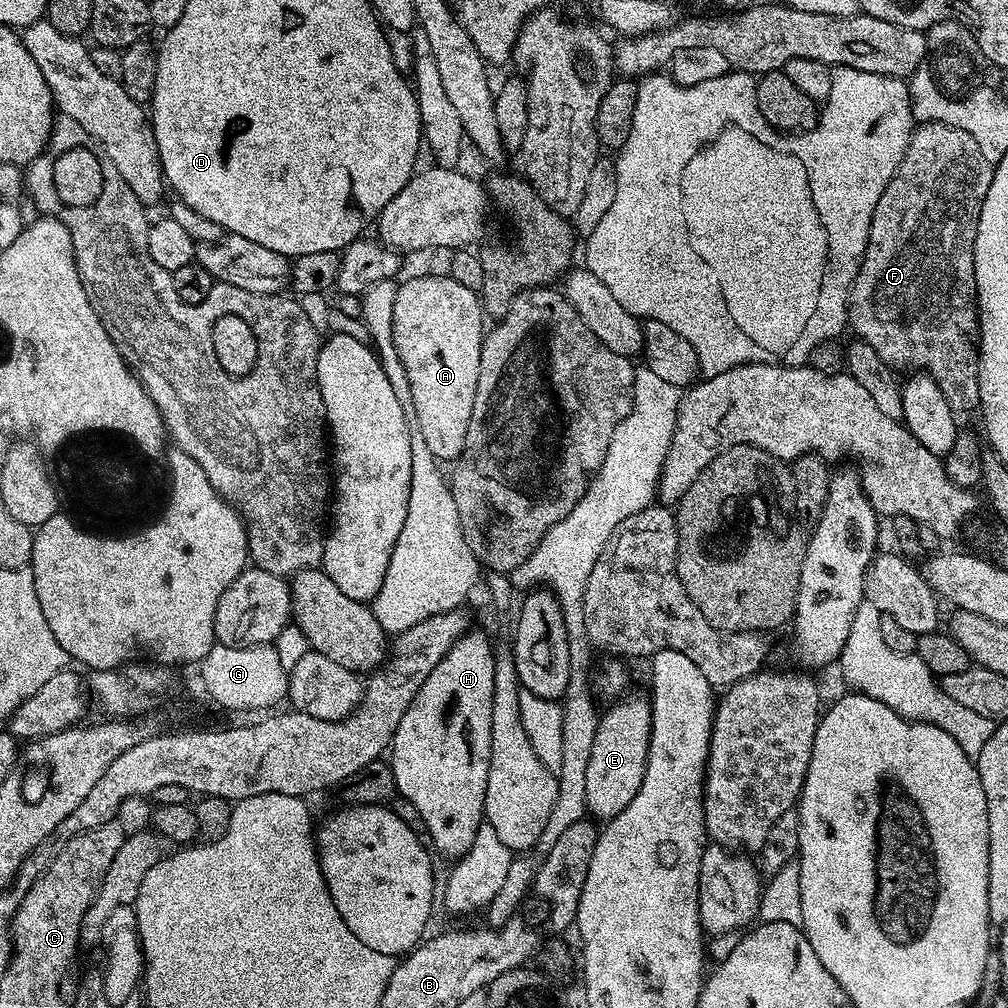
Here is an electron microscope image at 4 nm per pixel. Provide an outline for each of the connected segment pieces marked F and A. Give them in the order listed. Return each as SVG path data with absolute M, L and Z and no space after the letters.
M930 122L929 124L917 123L912 129L912 141L908 143L906 154L902 158L902 162L898 166L898 170L894 174L894 178L890 178L890 182L886 186L886 190L882 190L882 198L878 198L878 206L874 206L874 218L870 222L870 234L868 235L868 245L864 251L864 257L860 263L858 274L852 283L852 289L848 291L848 322L847 327L852 328L852 336L858 340L870 342L870 346L874 346L874 350L878 350L878 354L882 358L882 362L886 362L894 370L900 368L912 368L908 370L919 370L921 373L934 378L934 382L938 382L938 390L942 390L942 394L946 398L946 402L950 402L952 411L957 414L963 412L975 413L980 407L980 395L978 394L978 362L980 361L980 313L976 306L976 275L974 274L974 242L975 235L978 234L979 215L982 213L982 202L986 198L986 190L990 189L992 180L993 165L986 162L986 158L982 158L982 150L978 150L978 142L974 142L974 138L970 138L970 134L966 134L966 130L958 130L954 126L946 126L938 122Z
M447 274L441 276L412 276L405 284L401 283L394 298L394 347L398 350L398 358L402 358L402 366L406 366L406 378L410 378L410 396L414 406L414 424L422 434L422 442L434 458L441 462L454 462L462 454L466 446L466 430L470 430L470 414L474 410L474 390L478 390L478 362L482 354L482 346L486 335L486 313L482 307L481 297L474 290L466 290L466 286L454 282Z

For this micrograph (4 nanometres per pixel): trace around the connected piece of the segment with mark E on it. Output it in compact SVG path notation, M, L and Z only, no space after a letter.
M621 695L615 702L609 703L612 705L608 709L603 709L598 734L594 734L594 747L590 749L590 763L586 766L587 815L600 822L614 819L626 810L626 806L630 806L630 798L638 794L638 786L642 786L642 778L646 774L652 701L647 695L628 695Z

